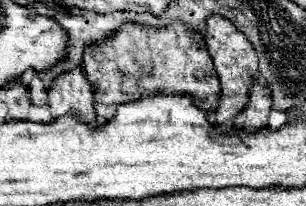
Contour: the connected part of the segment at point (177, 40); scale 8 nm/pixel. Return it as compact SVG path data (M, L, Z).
M180 22L160 30L124 24L112 38L86 48L84 72L94 92L94 110L106 120L114 118L118 104L152 94L198 96L208 100L208 110L216 110L216 100L220 100L220 82L204 38Z

